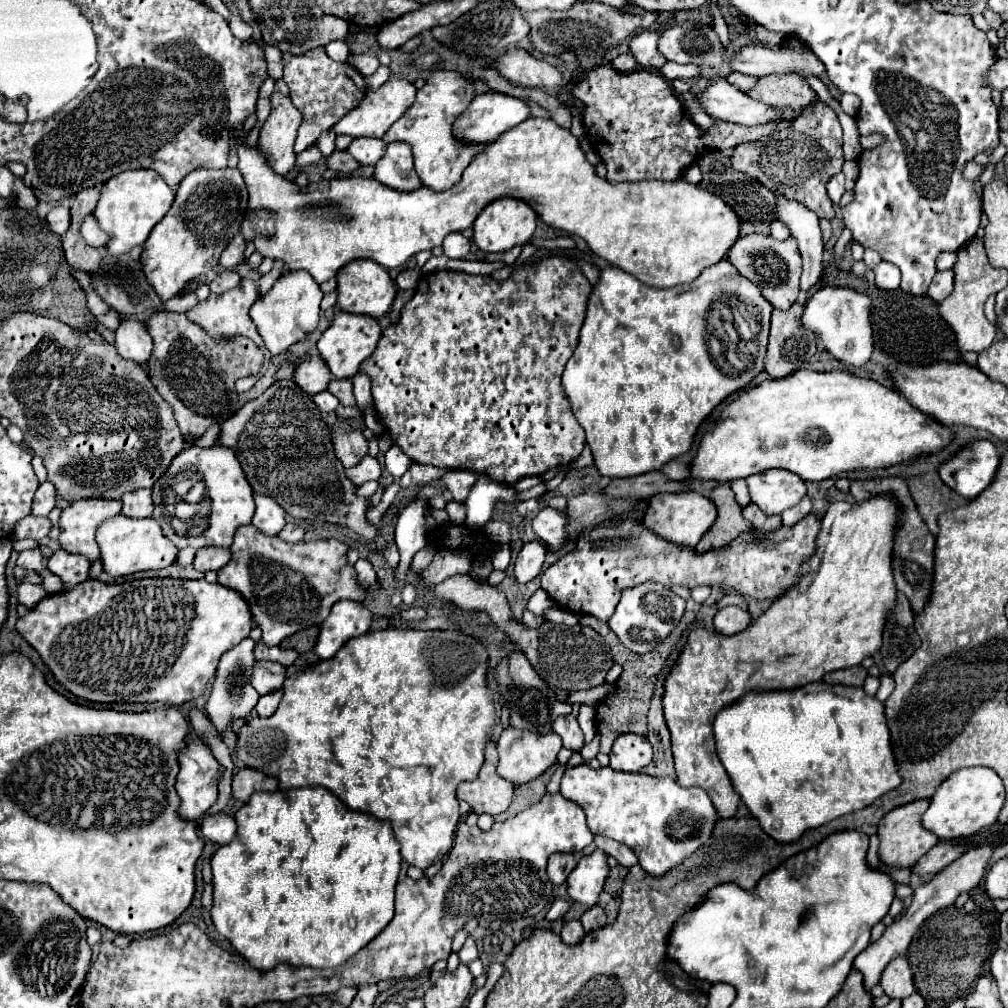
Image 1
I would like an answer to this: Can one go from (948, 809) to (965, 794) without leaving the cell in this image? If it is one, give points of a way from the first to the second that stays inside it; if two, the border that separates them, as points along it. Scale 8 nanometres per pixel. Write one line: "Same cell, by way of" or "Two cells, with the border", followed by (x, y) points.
Same cell, by way of (946, 806)

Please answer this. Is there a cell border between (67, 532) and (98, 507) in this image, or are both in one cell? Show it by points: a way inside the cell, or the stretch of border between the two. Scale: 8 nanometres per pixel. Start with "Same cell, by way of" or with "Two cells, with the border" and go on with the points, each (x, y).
Same cell, by way of (77, 533)

